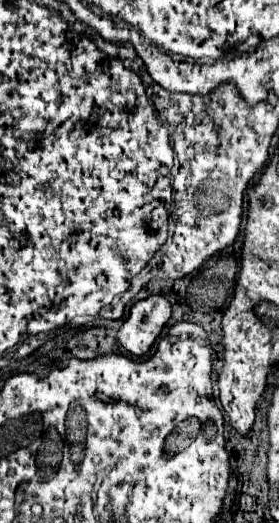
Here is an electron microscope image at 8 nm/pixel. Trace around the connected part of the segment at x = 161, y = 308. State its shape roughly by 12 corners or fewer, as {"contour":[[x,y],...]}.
{"contour":[[152,295],[130,307],[118,343],[144,355],[170,319]]}

